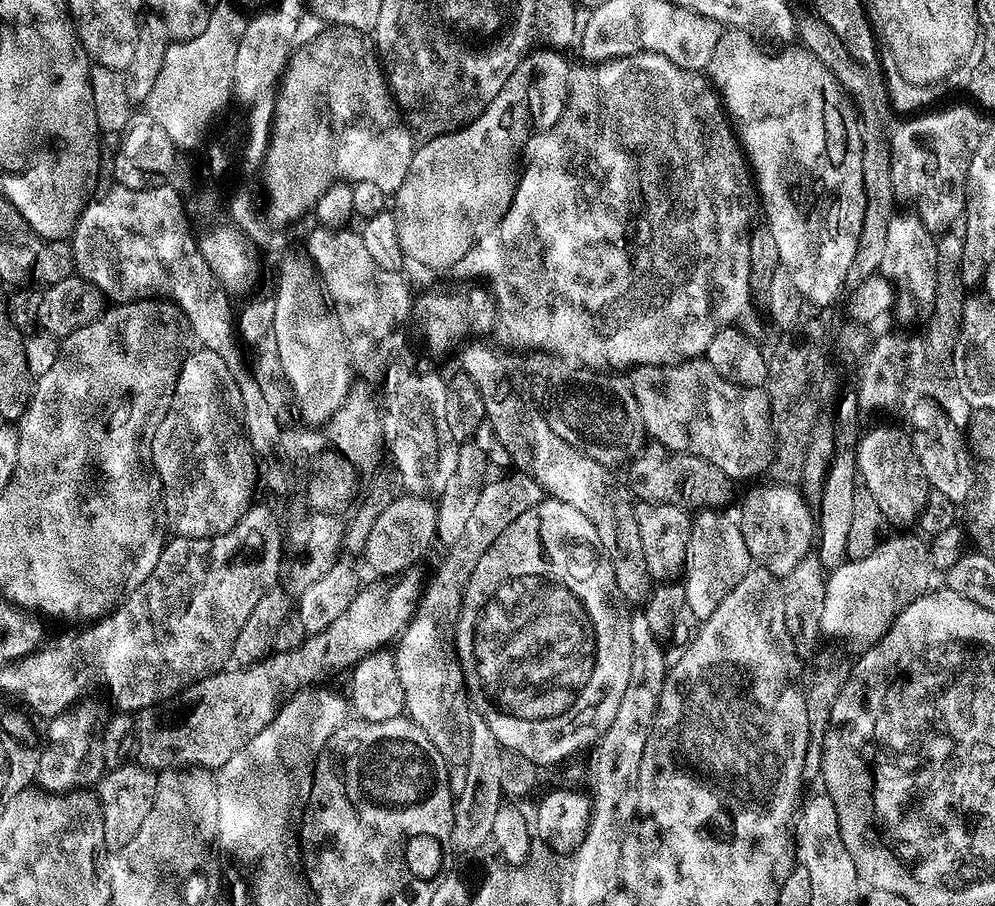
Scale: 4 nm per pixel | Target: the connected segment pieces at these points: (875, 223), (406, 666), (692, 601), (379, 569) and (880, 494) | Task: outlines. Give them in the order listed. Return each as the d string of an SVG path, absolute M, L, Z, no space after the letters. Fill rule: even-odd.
M817 16L800 18L797 21L797 35L801 45L815 54L820 62L834 74L843 85L845 92L852 97L858 119L862 125L862 186L866 198L866 210L862 214L862 234L856 257L852 260L851 279L861 282L879 273L882 253L886 246L886 230L890 227L892 217L897 215L898 201L894 194L894 182L890 178L892 165L892 146L890 143L890 127L884 121L884 112L880 109L882 92L878 87L878 80L871 76L869 69L855 60L843 46L841 39L826 26L823 19ZM876 84L877 88L876 89ZM880 91L880 92L879 92Z
M512 474L516 476L504 476L501 480L492 480L476 496L476 501L472 500L468 509L469 518L466 519L466 528L462 531L462 536L458 538L445 552L444 561L436 568L436 573L432 577L427 577L422 588L422 595L416 601L411 620L405 625L398 639L395 641L396 648L396 676L400 679L400 684L404 687L404 700L402 696L402 708L408 711L410 719L416 723L416 728L421 732L419 735L432 743L431 751L441 756L448 764L463 765L466 760L466 740L456 729L456 695L461 695L462 678L458 673L457 665L450 655L450 648L444 645L444 632L440 629L440 623L444 620L444 615L448 611L457 607L458 601L464 591L466 583L466 573L478 566L482 554L486 554L488 547L495 542L514 522L514 518L530 510L530 506L539 504L545 499L546 493L540 489L536 480L527 474Z
M714 510L697 511L692 526L692 541L688 543L688 563L682 577L684 602L687 611L689 613L692 611L697 616L697 621L700 622L710 618L710 614L714 614L722 598L726 598L726 594L730 594L730 590L734 590L734 586L738 586L738 582L742 582L742 578L746 578L746 574L754 567L750 550L746 550L746 538L742 538L739 523L733 517L731 520L728 516L720 515L724 514L719 514Z
M400 494L389 502L374 518L370 534L362 549L364 564L376 575L376 578L396 578L401 572L411 567L416 555L424 548L428 539L436 536L437 505L428 498L415 498L410 494Z
M876 428L859 437L856 445L856 467L863 487L874 494L878 510L882 510L885 521L896 530L908 530L920 519L922 510L928 501L928 479L922 474L922 465L918 462L912 441L896 428Z

